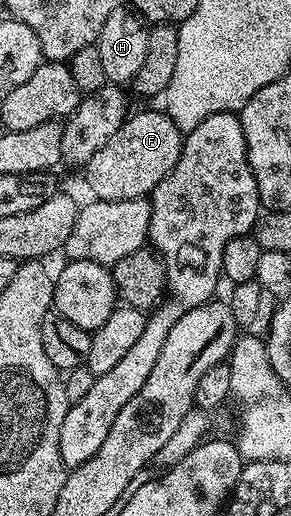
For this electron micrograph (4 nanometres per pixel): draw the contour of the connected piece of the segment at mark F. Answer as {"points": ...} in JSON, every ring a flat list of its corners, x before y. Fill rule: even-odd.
{"points":[[165,110,130,114,104,146,84,165,86,180,99,200,140,200,176,166,184,134]]}

